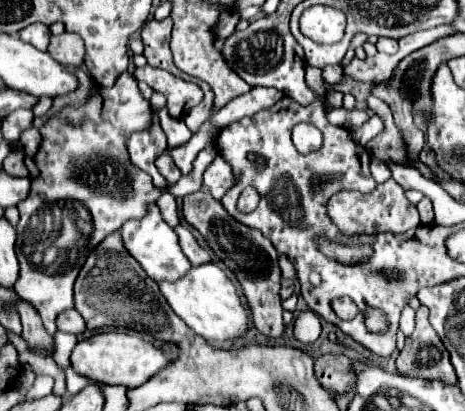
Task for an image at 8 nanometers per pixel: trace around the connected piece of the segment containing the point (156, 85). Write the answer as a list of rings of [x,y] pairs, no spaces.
[[[135,66],[133,76],[139,82],[147,82],[155,92],[161,92],[167,98],[167,110],[169,116],[173,118],[181,118],[203,98],[203,92],[197,84],[185,82],[169,74],[167,70],[159,70],[151,66]]]

